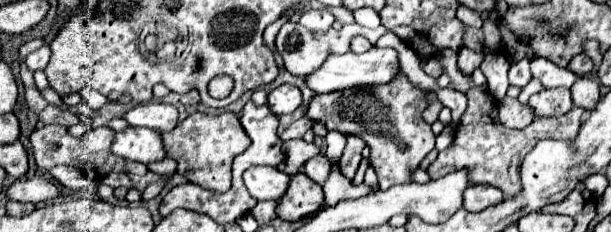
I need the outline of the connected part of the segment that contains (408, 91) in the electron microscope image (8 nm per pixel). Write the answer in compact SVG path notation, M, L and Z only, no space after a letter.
M399 72L399 78L395 78L395 82L387 82L387 86L363 86L363 90L339 90L331 94L317 94L309 102L305 116L313 122L321 122L327 130L337 130L343 136L355 134L363 138L363 142L371 150L369 164L377 172L379 190L387 190L395 184L411 182L411 174L415 172L415 168L419 168L419 162L435 148L435 134L421 116L425 108L427 108L427 90L413 86L409 78L403 72Z

